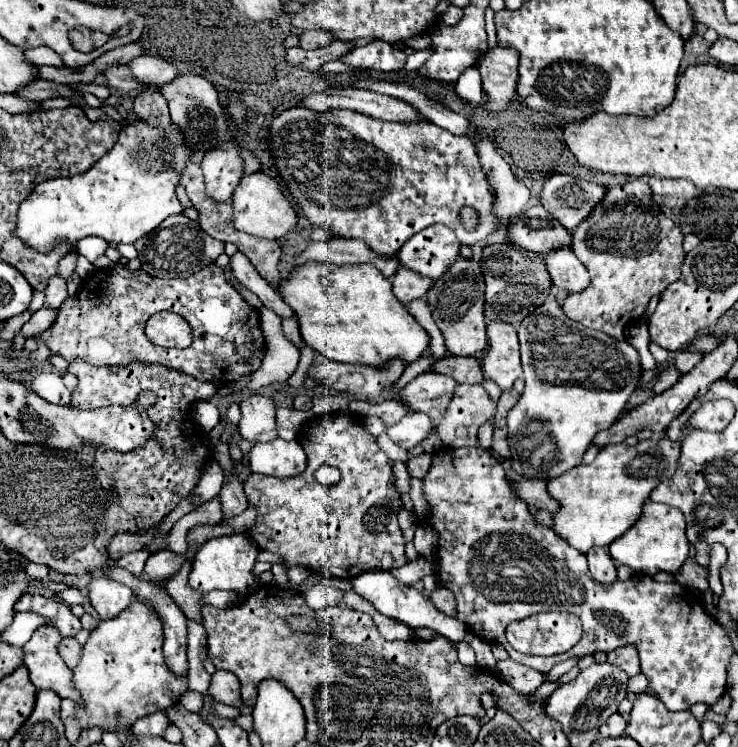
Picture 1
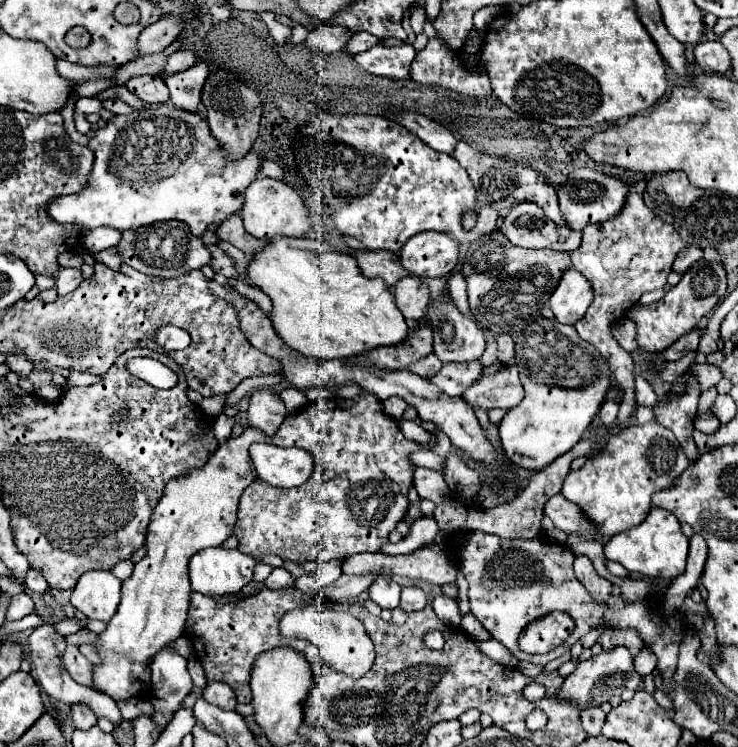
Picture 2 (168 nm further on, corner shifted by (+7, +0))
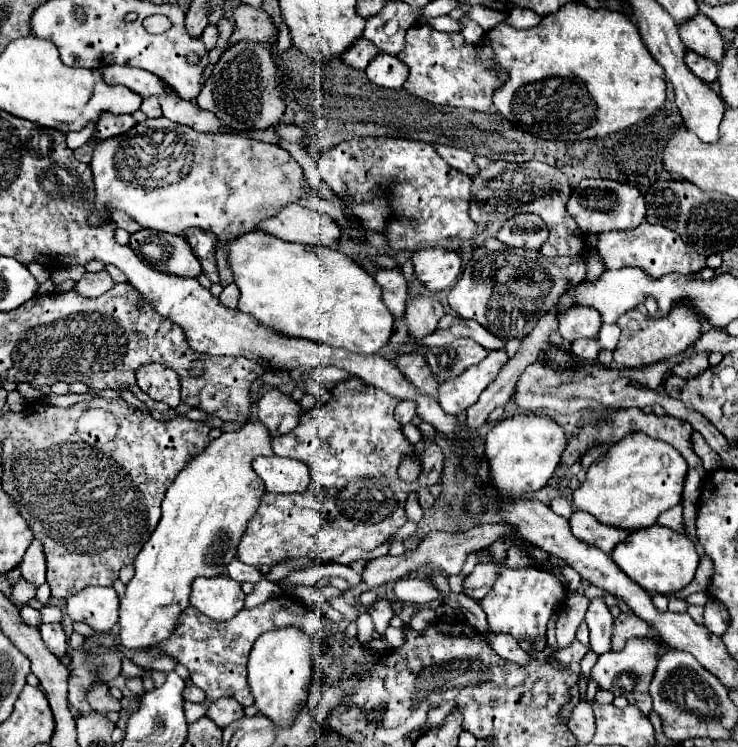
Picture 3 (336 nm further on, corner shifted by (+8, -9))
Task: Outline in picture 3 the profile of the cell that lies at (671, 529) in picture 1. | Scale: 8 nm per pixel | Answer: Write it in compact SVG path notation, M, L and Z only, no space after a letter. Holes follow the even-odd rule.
M660 524L632 532L628 536L628 542L620 542L620 546L616 546L612 558L624 570L624 574L628 574L628 578L640 584L646 592L660 594L674 594L686 588L692 582L700 560L694 542L686 534Z

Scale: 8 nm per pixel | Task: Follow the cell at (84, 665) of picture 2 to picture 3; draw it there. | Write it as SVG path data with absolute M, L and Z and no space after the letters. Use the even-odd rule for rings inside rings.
M98 684L88 692L88 702L96 712L120 712L122 704L110 694L106 684Z

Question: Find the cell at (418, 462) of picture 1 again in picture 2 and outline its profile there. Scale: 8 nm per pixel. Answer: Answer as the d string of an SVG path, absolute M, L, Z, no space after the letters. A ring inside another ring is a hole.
M415 467L413 475L413 487L417 489L421 499L431 499L435 503L441 503L449 499L449 487L443 479L443 473L427 467Z

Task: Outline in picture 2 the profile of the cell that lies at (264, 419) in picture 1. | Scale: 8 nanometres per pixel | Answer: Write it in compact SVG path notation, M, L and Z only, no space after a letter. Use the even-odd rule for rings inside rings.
M261 389L251 393L249 399L249 409L247 409L247 425L253 429L259 429L267 437L275 435L279 425L285 421L287 409L279 395L273 391Z

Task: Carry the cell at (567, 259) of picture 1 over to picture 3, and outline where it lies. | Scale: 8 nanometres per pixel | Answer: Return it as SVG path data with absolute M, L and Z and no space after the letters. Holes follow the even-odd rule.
M578 306L576 310L566 310L564 314L560 314L560 334L568 342L574 342L578 338L596 340L600 326L600 314L596 314L596 310L592 308Z

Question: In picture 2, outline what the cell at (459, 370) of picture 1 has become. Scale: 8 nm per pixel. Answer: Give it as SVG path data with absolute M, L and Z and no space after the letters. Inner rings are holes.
M431 353L429 357L425 357L425 359L409 365L409 371L411 371L411 373L417 373L417 375L421 375L421 377L425 377L425 379L431 379L441 367L443 367L443 361L437 359L437 357Z

